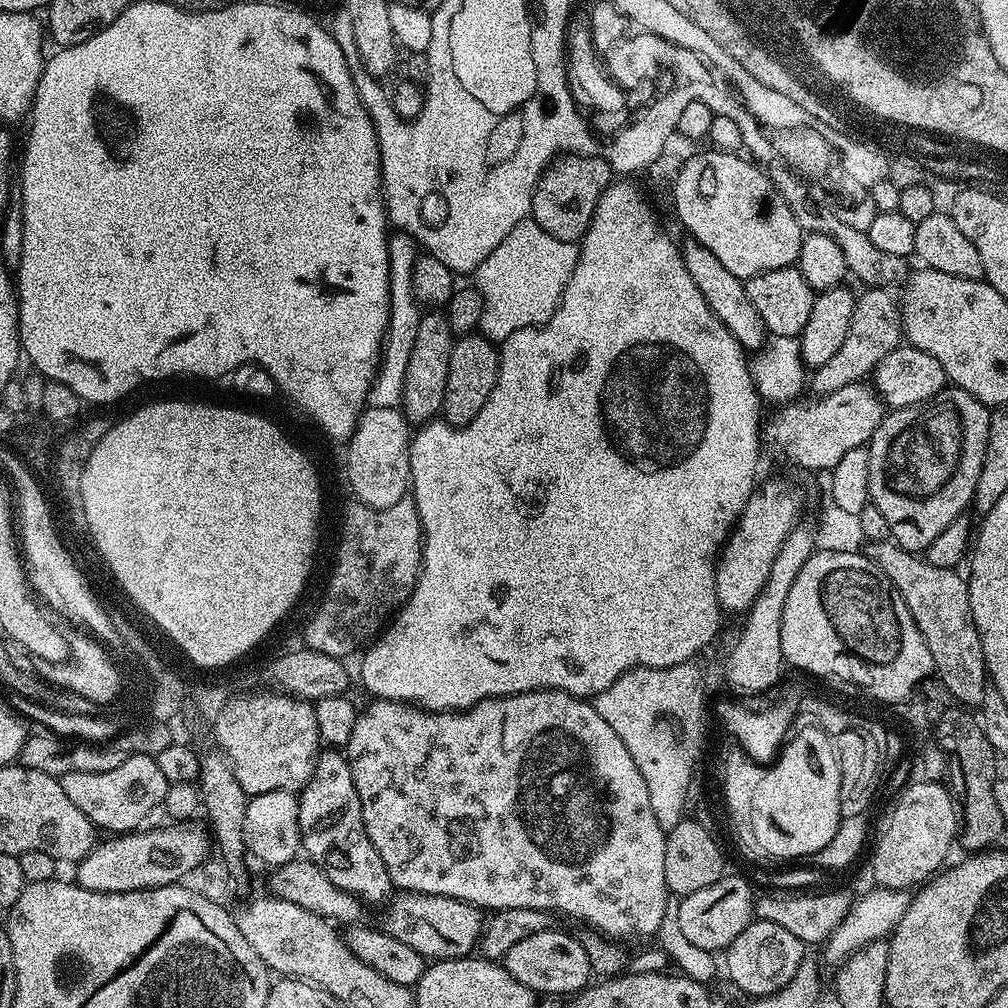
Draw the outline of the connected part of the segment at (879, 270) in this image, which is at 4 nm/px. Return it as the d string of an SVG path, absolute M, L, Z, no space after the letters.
M783 162L776 163L771 165L773 168L770 168L770 179L778 195L784 199L784 204L790 206L800 229L805 233L817 232L818 234L834 237L838 246L842 246L842 258L846 258L846 266L853 277L856 275L864 283L864 286L891 289L892 284L897 283L896 285L899 285L909 275L909 261L905 257L898 254L886 254L886 250L878 250L878 246L874 246L874 242L870 242L867 232L854 229L854 227L848 225L843 221L842 215L819 208L812 201L807 186L799 180L801 177L787 164Z

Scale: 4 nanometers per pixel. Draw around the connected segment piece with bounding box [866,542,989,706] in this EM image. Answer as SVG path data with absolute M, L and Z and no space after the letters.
M872 542L867 545L866 555L890 578L892 587L902 594L926 646L930 650L930 658L934 676L946 684L953 701L960 706L978 706L984 700L984 686L989 683L988 668L984 665L982 642L978 638L978 630L974 626L974 618L970 610L970 594L968 581L955 568L934 566L923 555L908 552L895 542Z

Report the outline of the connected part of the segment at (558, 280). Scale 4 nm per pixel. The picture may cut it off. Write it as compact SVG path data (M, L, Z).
M536 220L518 222L476 267L474 287L482 294L479 331L493 342L502 342L514 330L545 324L560 304L579 253L576 244L546 234Z

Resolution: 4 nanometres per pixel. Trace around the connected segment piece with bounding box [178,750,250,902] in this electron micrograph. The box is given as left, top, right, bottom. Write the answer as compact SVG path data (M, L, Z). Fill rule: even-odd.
M213 750L205 756L199 757L200 779L200 803L203 815L208 815L207 823L210 825L211 835L220 843L220 856L224 859L221 868L208 868L201 866L190 870L178 882L181 888L202 894L202 898L210 898L217 902L229 902L228 900L243 901L249 895L248 872L244 869L244 823L246 822L246 806L250 797L238 786L238 778L234 778L234 770L228 765L228 759L223 752Z

